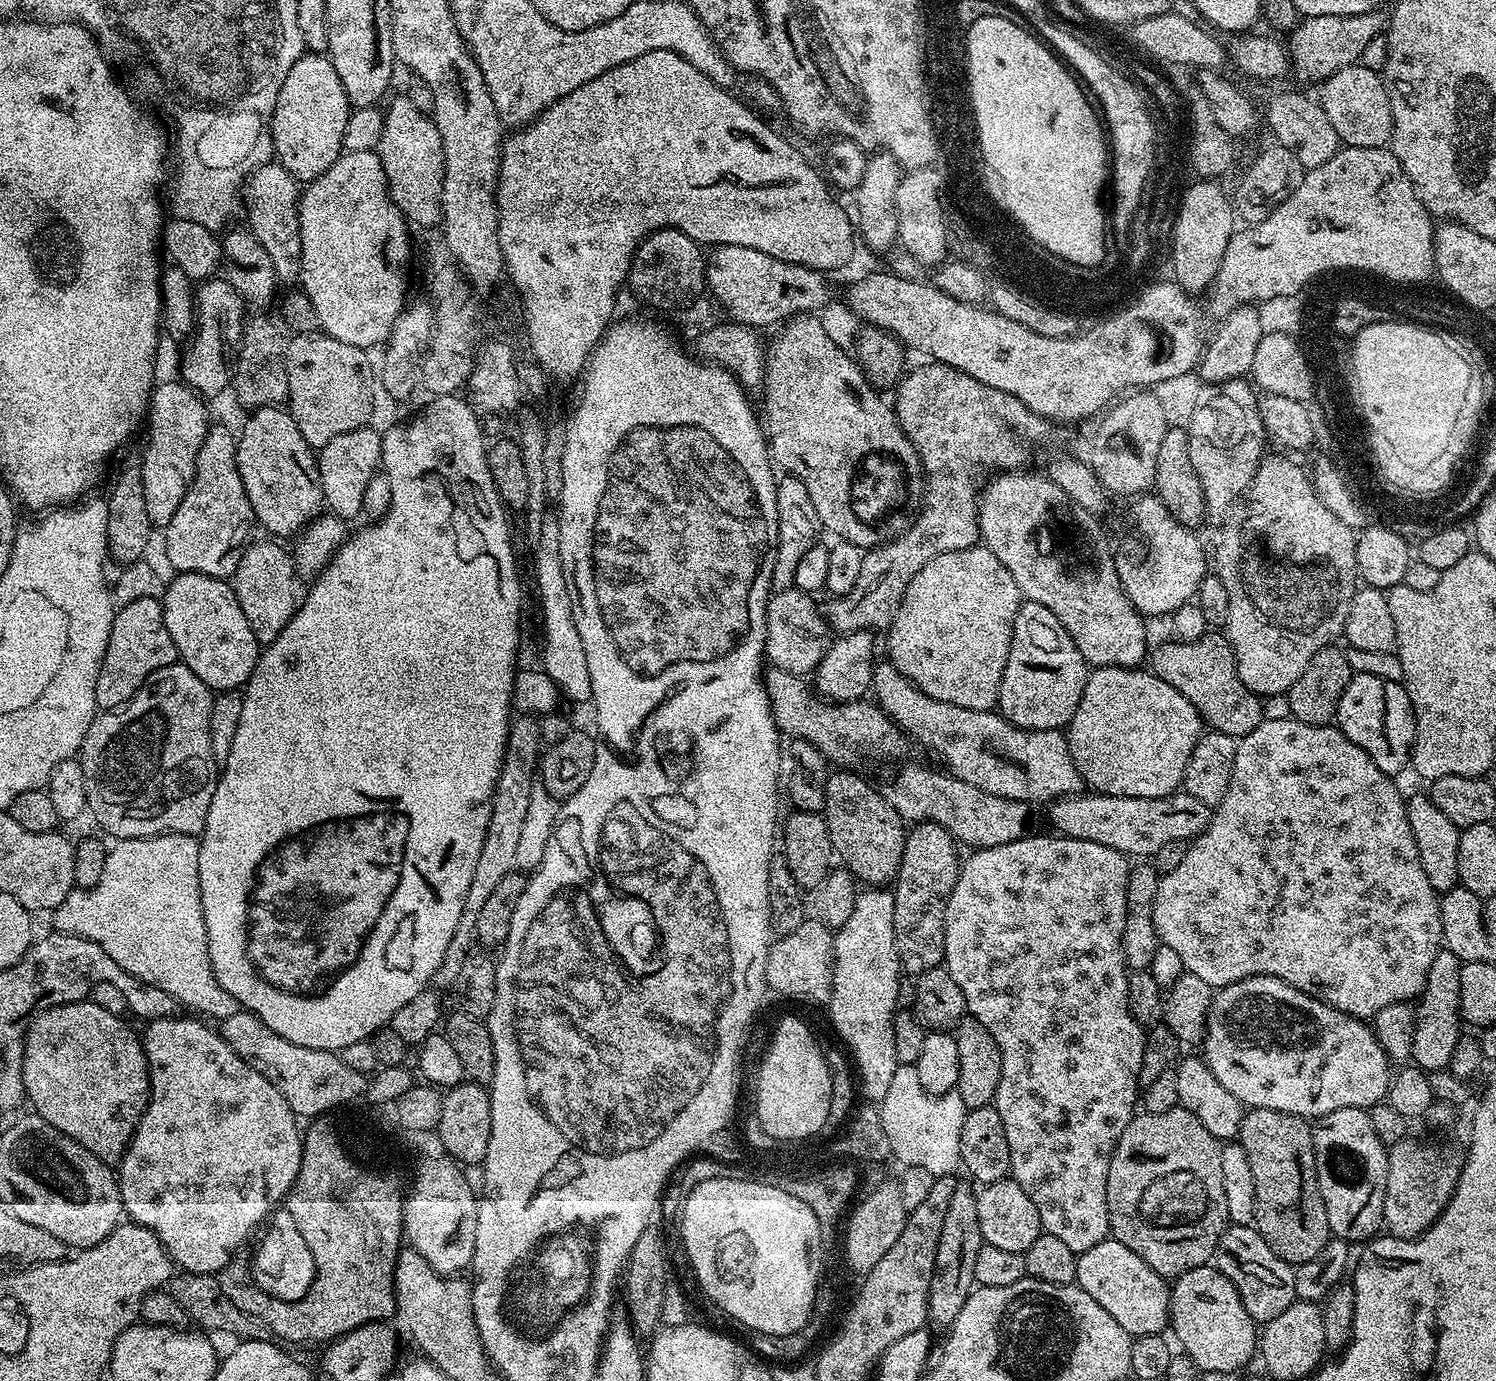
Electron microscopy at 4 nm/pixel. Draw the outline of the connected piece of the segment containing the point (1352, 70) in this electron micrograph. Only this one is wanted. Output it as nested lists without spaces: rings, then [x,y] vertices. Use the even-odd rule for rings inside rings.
[[[1357,62],[1335,72],[1319,88],[1318,99],[1326,110],[1326,118],[1330,118],[1334,130],[1347,147],[1383,148],[1391,141],[1392,107],[1381,73]]]

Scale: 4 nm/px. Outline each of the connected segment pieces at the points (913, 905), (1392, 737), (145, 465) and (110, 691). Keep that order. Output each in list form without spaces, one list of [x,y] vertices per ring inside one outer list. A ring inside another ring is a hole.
[[[929,820],[913,823],[907,829],[902,862],[891,889],[894,898],[894,942],[905,973],[919,974],[943,965],[946,902],[958,882],[962,867],[962,856],[956,853],[956,848],[958,844],[952,835]]]
[[[1365,672],[1355,673],[1338,702],[1335,723],[1340,731],[1346,734],[1346,738],[1350,738],[1350,742],[1362,746],[1362,750],[1366,750],[1366,754],[1374,758],[1374,766],[1378,766],[1378,770],[1382,770],[1387,776],[1395,777],[1396,772],[1409,767],[1412,758],[1412,743],[1416,741],[1416,716],[1412,713],[1412,703],[1403,683],[1383,680],[1380,676]]]
[[[180,380],[157,383],[153,387],[146,417],[148,438],[141,453],[144,499],[153,527],[169,524],[193,481],[198,453],[210,427],[205,404],[199,393]]]
[[[140,598],[121,607],[113,615],[110,642],[102,658],[96,687],[96,707],[100,710],[116,710],[128,703],[136,692],[162,666],[177,663],[174,638],[166,630],[164,605],[154,598]]]

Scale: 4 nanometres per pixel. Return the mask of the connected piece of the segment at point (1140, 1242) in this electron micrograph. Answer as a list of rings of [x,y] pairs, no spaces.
[[[1179,1106],[1166,1110],[1166,1114],[1144,1112],[1133,1115],[1126,1130],[1122,1130],[1122,1138],[1118,1138],[1118,1146],[1114,1146],[1114,1154],[1110,1158],[1110,1174],[1106,1178],[1106,1202],[1108,1203],[1108,1226],[1111,1239],[1122,1242],[1122,1246],[1134,1250],[1134,1254],[1138,1254],[1138,1258],[1142,1258],[1142,1262],[1146,1262],[1150,1270],[1154,1270],[1165,1278],[1175,1278],[1186,1274],[1186,1270],[1205,1267],[1215,1257],[1218,1242],[1225,1230],[1230,1227],[1226,1190],[1222,1190],[1221,1141],[1216,1140],[1214,1134],[1210,1134],[1210,1130],[1206,1130],[1206,1126],[1202,1126],[1202,1122],[1198,1122],[1198,1118],[1190,1114],[1190,1110]]]

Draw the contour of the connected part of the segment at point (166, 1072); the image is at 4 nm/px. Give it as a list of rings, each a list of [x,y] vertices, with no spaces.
[[[177,1014],[168,1019],[147,1021],[145,1032],[142,1032],[142,1043],[144,1046],[144,1063],[146,1065],[146,1080],[152,1083],[152,1093],[148,1096],[148,1105],[140,1116],[136,1128],[131,1129],[130,1139],[127,1141],[124,1154],[118,1165],[118,1183],[120,1186],[120,1197],[124,1203],[124,1211],[127,1219],[134,1224],[146,1226],[162,1242],[162,1246],[168,1252],[173,1265],[181,1273],[202,1274],[211,1276],[219,1274],[220,1271],[233,1263],[236,1251],[244,1244],[244,1239],[255,1230],[256,1224],[263,1225],[269,1219],[270,1213],[277,1207],[276,1204],[285,1199],[298,1174],[298,1166],[302,1158],[302,1128],[299,1128],[298,1117],[286,1106],[286,1098],[270,1086],[258,1070],[254,1070],[220,1036],[219,1031],[211,1023],[200,1018],[193,1018],[188,1014]]]

